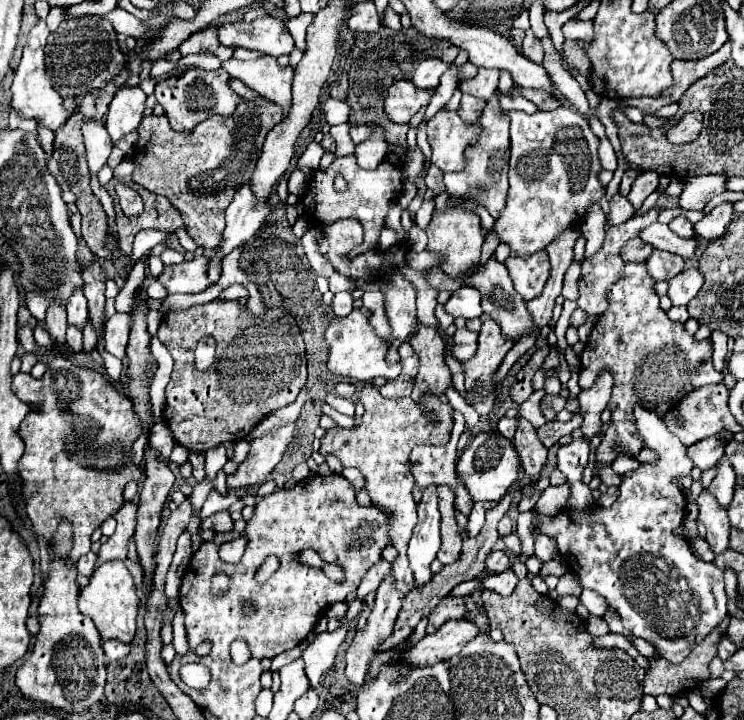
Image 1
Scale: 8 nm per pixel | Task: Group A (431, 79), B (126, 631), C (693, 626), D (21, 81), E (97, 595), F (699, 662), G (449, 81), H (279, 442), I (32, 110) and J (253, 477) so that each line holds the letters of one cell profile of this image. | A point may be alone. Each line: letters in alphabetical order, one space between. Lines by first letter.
A
B E
C
D I
F
G
H J

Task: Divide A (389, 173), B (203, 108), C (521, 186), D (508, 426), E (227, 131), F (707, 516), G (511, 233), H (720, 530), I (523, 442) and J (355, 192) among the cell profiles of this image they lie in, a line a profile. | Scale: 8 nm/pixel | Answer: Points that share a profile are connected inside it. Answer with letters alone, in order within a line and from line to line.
A J
B
C G
D
E
F H
I

